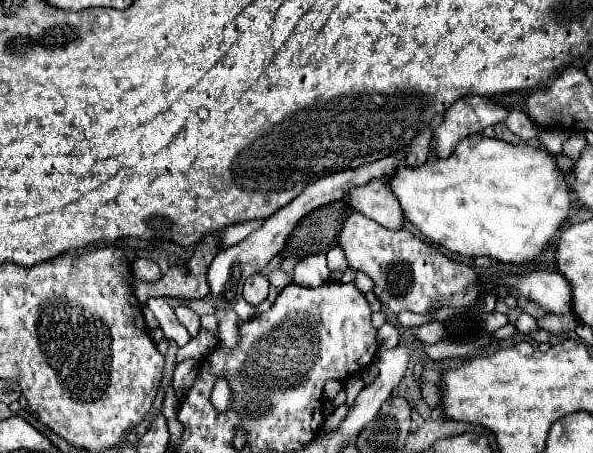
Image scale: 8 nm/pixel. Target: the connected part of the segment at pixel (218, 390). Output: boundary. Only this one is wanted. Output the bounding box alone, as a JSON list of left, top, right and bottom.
[211,375,233,413]

